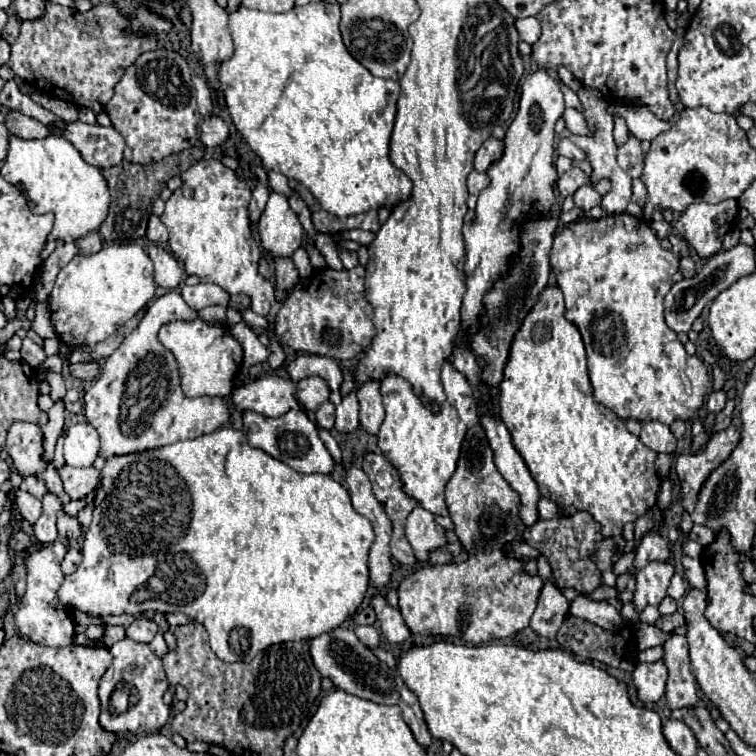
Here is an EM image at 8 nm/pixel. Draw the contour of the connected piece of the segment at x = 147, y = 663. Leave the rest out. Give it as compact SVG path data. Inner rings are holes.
M129 637L111 645L109 651L113 655L113 663L101 677L99 725L109 733L157 733L167 723L171 713L171 709L163 703L163 693L169 689L163 661L151 651L147 643L137 643Z

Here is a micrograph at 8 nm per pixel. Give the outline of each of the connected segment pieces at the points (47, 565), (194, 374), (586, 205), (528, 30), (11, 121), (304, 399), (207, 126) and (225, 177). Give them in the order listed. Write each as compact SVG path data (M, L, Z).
M55 541L53 545L47 545L43 549L37 549L31 555L27 555L27 561L25 561L27 591L21 599L17 613L15 613L15 625L17 625L19 633L29 637L33 643L49 645L49 647L65 647L65 645L73 643L73 637L75 637L73 613L57 597L57 591L63 583L63 573L59 569L59 563L63 561L67 551L69 549L61 541Z
M203 319L171 321L165 327L161 327L159 339L167 349L171 349L171 353L179 363L181 387L187 397L201 397L201 395L229 397L235 375L241 367L243 351L239 343L231 337L227 327L211 327Z
M583 185L573 193L573 201L577 207L581 207L583 211L593 209L595 205L601 205L601 195L591 187L591 185Z
M525 17L525 19L517 19L515 21L515 27L519 31L519 37L521 41L533 45L539 37L541 37L541 25L535 17Z
M9 111L5 125L7 125L9 133L23 137L23 139L43 139L43 137L51 135L51 129L47 125L39 123L33 117L23 115L21 111Z
M307 377L297 383L295 397L303 409L317 411L319 405L329 399L329 393L331 393L331 389L321 377Z
M211 115L211 117L207 117L207 119L203 121L203 125L201 125L201 141L203 141L203 145L207 145L207 147L217 147L217 145L221 145L221 143L227 139L227 135L229 135L229 129L227 129L227 125L223 123L221 117Z
M201 159L181 179L181 189L173 191L161 215L169 229L173 255L185 263L187 275L197 275L203 283L215 283L229 295L247 295L251 309L265 317L275 301L275 287L257 271L261 255L249 225L249 185L217 159Z

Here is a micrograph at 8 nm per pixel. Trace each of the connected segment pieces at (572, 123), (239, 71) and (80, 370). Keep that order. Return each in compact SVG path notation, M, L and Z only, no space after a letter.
M567 107L567 109L565 109L565 113L563 113L563 119L565 119L567 129L569 129L571 133L583 135L583 131L587 131L587 123L583 123L583 115L581 115L577 109Z
M315 1L305 7L293 7L287 13L263 13L263 11L255 11L255 9L247 9L247 7L237 7L237 11L229 15L229 27L231 27L235 51L233 51L233 57L221 65L219 79L221 79L221 91L227 101L227 109L231 109L231 119L237 127L237 131L245 137L247 145L261 157L263 167L269 171L279 171L287 179L295 179L301 185L305 185L327 213L331 213L335 217L349 217L349 215L365 213L369 209L379 209L379 207L391 209L391 207L411 199L413 183L403 171L393 167L393 163L389 161L389 137L391 137L393 123L395 123L395 111L397 111L395 103L399 97L399 83L393 79L373 77L359 61L355 61L349 55L349 51L343 45L341 33L339 33L339 21L341 21L339 5L323 3L323 1Z
M81 363L81 365L75 365L75 371L71 371L71 373L79 379L93 379L99 373L99 365L97 363Z

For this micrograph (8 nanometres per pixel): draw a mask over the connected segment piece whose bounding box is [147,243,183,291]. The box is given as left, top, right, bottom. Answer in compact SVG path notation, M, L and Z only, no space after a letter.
M149 243L147 255L151 257L155 265L155 283L167 291L177 289L177 285L181 283L181 275L183 275L177 259L165 247L155 245L155 243Z

